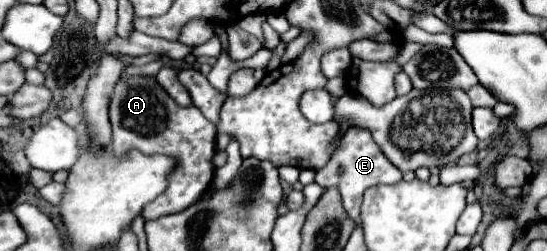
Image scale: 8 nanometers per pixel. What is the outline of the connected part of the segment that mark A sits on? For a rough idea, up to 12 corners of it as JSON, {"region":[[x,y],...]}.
{"region":[[121,76],[111,148],[179,160],[145,220],[181,212],[213,180],[215,124],[155,76]]}

